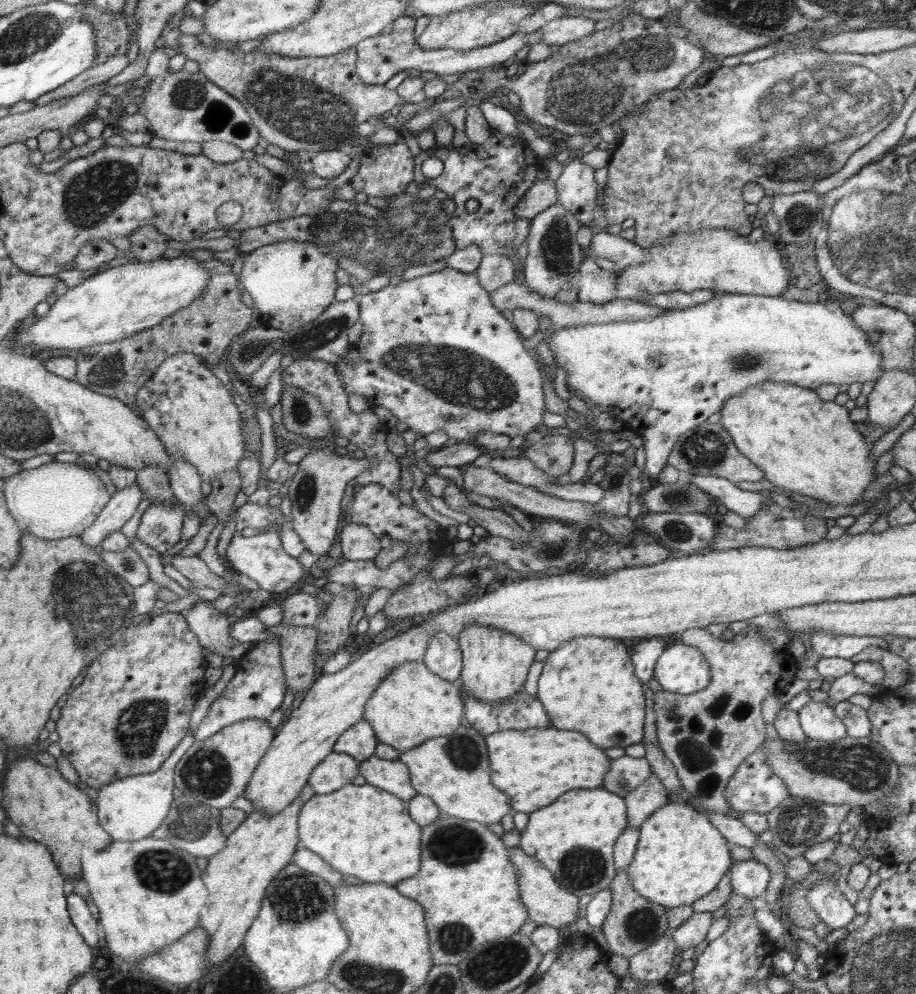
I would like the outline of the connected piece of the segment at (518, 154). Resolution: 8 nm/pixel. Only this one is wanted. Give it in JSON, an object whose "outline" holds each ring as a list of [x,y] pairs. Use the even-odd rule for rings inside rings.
{"outline":[[[490,129],[490,138],[484,144],[470,144],[464,148],[448,146],[432,150],[421,150],[415,157],[416,172],[415,181],[425,186],[436,187],[454,201],[456,208],[454,213],[445,220],[450,224],[452,236],[458,249],[476,245],[484,255],[501,254],[509,255],[516,252],[529,235],[528,220],[518,218],[514,214],[514,207],[528,193],[528,189],[543,176],[541,161],[525,142],[516,138],[508,138],[497,130]],[[439,158],[444,165],[442,174],[437,178],[426,178],[421,170],[426,159]],[[474,199],[480,203],[477,212],[467,212],[466,203]],[[522,222],[522,228],[518,228],[518,234],[508,245],[495,244],[493,233],[500,224]]]}

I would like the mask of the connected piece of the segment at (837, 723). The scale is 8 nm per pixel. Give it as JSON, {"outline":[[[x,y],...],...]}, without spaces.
{"outline":[[[810,701],[797,711],[799,723],[808,739],[832,742],[848,736],[845,724],[836,716],[833,706]]]}

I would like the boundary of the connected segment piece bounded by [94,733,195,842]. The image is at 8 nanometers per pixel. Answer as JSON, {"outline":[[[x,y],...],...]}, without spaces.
{"outline":[[[192,734],[184,735],[178,748],[172,752],[172,756],[158,770],[148,774],[121,778],[110,784],[105,784],[98,790],[98,798],[94,803],[97,806],[99,823],[113,840],[132,842],[150,837],[158,826],[164,824],[171,802],[174,800],[172,790],[175,787],[173,781],[175,766],[194,741],[195,738]]]}

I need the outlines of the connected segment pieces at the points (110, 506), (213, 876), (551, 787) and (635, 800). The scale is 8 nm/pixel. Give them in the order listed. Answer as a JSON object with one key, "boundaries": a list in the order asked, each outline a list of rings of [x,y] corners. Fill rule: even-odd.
{"boundaries":[[[[137,482],[128,488],[117,489],[93,524],[82,532],[80,538],[83,543],[94,548],[101,544],[107,534],[119,531],[132,518],[143,498],[142,489]]],[[[306,785],[300,794],[284,809],[276,814],[269,814],[265,810],[254,810],[247,818],[244,819],[238,828],[234,829],[226,839],[226,846],[219,850],[213,856],[207,858],[208,864],[202,871],[201,877],[208,890],[205,906],[200,911],[197,926],[203,928],[208,935],[207,951],[205,960],[207,964],[216,966],[218,962],[226,960],[230,954],[233,954],[237,948],[240,948],[244,935],[248,932],[250,925],[257,917],[264,896],[266,896],[266,888],[270,881],[291,862],[294,852],[300,845],[298,832],[298,815],[302,805],[315,795],[311,786]]],[[[556,728],[500,730],[485,736],[493,785],[509,796],[510,806],[517,812],[531,813],[552,804],[572,789],[603,786],[604,775],[612,760],[596,748],[584,734]]],[[[652,773],[643,780],[634,790],[623,796],[627,806],[627,821],[630,827],[639,826],[661,806],[668,804],[667,788],[662,781]]]]}

